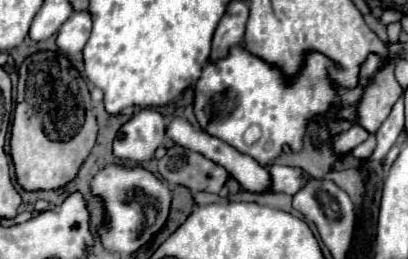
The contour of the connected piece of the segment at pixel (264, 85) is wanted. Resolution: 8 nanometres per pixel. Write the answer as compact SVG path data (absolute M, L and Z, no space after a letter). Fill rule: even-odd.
M233 46L233 50L229 50L225 58L207 62L203 66L203 74L195 84L195 118L207 134L231 144L241 154L255 158L261 166L267 168L283 154L285 146L289 146L293 152L301 152L309 122L321 121L320 118L333 104L340 105L337 119L347 119L352 122L352 126L341 134L333 134L327 144L335 154L347 154L369 136L365 128L357 123L356 106L368 78L373 78L373 74L381 70L381 58L377 58L377 54L369 54L369 58L365 58L360 69L359 83L352 89L333 88L327 72L331 64L332 61L325 58L325 54L309 54L309 58L305 58L305 74L301 74L301 78L297 78L293 86L285 86L285 82L281 82L281 74L277 74L273 66L265 66L261 58L249 54L249 50L245 50L243 46ZM251 124L257 124L261 128L261 136L257 142L247 146L243 142L243 136L247 126Z

